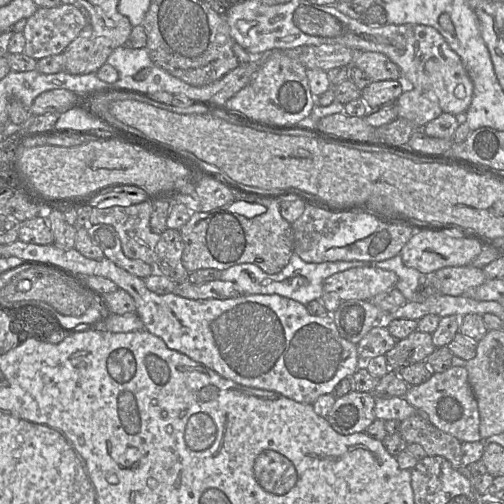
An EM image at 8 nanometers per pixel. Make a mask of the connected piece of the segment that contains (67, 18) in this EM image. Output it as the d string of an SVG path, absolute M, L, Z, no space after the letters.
M72 4L38 7L26 20L23 53L36 60L61 54L87 23L81 11Z

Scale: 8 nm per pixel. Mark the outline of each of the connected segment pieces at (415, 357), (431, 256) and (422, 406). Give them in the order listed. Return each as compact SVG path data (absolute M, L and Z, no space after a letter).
M416 330L406 338L397 340L395 346L385 354L388 368L399 371L414 363L424 362L435 349L432 335Z
M413 232L400 252L403 263L423 275L445 267L460 267L472 263L483 244L476 238L453 237L443 232Z
M452 366L442 373L433 373L424 383L410 386L404 396L406 401L423 411L438 429L454 436L461 442L481 441L478 404L468 382L466 367Z

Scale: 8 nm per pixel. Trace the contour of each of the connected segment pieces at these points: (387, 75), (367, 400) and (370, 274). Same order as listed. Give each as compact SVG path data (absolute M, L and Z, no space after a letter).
M356 52L352 65L365 72L372 82L402 79L399 67L379 52Z
M350 391L335 400L326 419L331 427L342 435L365 432L376 419L375 401L376 398L371 392Z
M354 267L336 273L323 282L323 292L337 293L342 301L369 301L395 287L395 272L377 267Z

